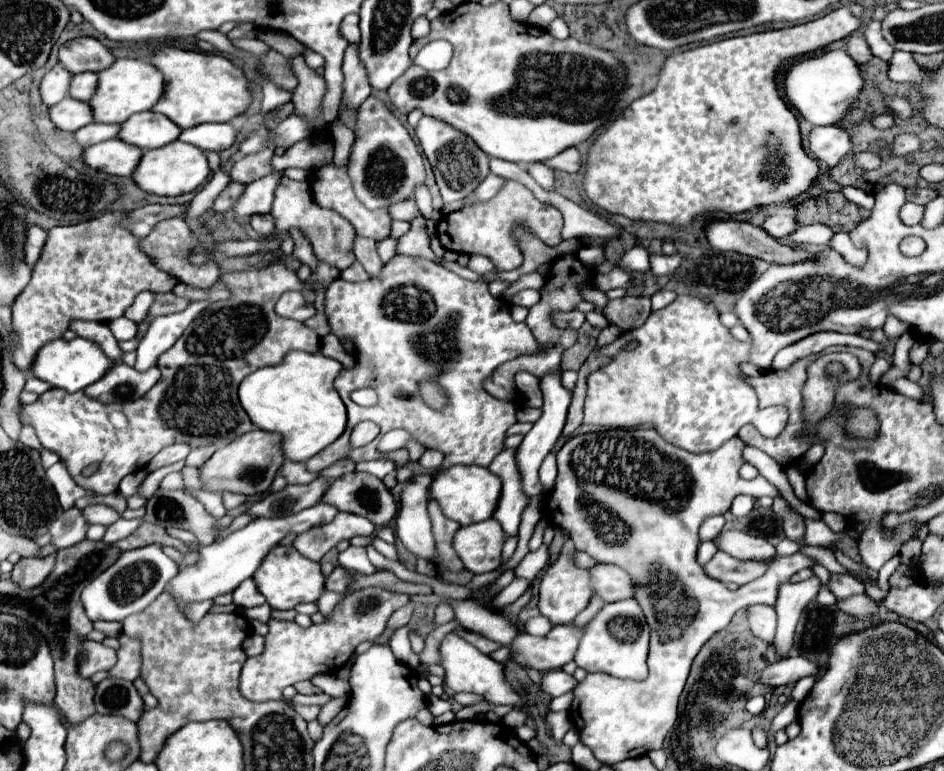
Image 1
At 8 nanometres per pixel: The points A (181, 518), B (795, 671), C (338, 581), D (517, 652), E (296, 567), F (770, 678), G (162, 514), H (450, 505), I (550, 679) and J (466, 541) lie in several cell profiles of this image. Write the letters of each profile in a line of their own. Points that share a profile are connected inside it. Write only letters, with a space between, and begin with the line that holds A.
A G
B F
C
D
E
H
I
J

